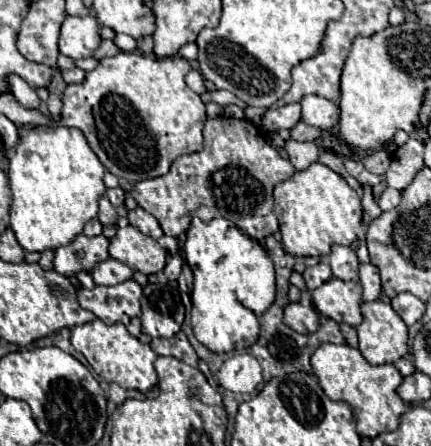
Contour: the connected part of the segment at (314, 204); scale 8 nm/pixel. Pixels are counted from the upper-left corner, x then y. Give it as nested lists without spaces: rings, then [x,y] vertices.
[[[316,162],[308,170],[294,172],[290,180],[274,188],[274,214],[280,222],[282,248],[292,256],[326,256],[332,244],[350,246],[356,240],[356,228],[362,222],[360,196],[346,180]]]

